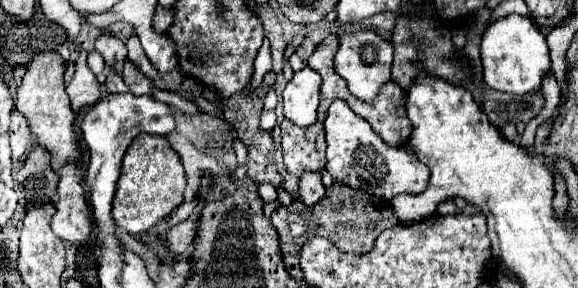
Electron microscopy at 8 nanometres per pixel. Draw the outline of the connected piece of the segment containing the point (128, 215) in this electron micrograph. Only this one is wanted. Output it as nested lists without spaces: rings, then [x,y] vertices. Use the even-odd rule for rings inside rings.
[[[138,134],[130,148],[126,150],[122,162],[122,174],[118,178],[116,196],[112,202],[112,216],[118,228],[128,230],[130,234],[146,232],[160,218],[168,216],[176,206],[182,204],[186,188],[184,168],[178,152],[170,146],[166,136]]]

